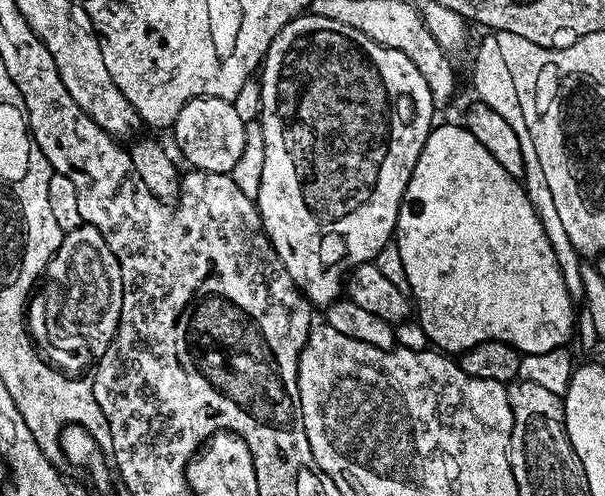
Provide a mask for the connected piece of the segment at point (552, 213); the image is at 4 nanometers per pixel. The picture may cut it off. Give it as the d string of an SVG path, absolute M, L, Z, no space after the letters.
M488 38L479 48L479 66L471 76L471 84L475 87L478 103L489 106L509 122L513 134L517 134L517 142L521 142L521 158L523 159L523 175L521 183L533 210L537 210L537 218L541 218L541 226L549 238L549 246L553 246L553 254L557 258L557 266L561 270L561 278L565 278L565 290L574 293L577 288L577 253L575 247L569 242L569 234L565 234L565 226L561 226L561 217L557 214L553 203L552 193L545 182L544 171L538 162L536 147L529 134L529 126L526 118L521 112L521 105L518 102L516 87L513 86L512 75L501 55L501 46L497 46L494 38Z

